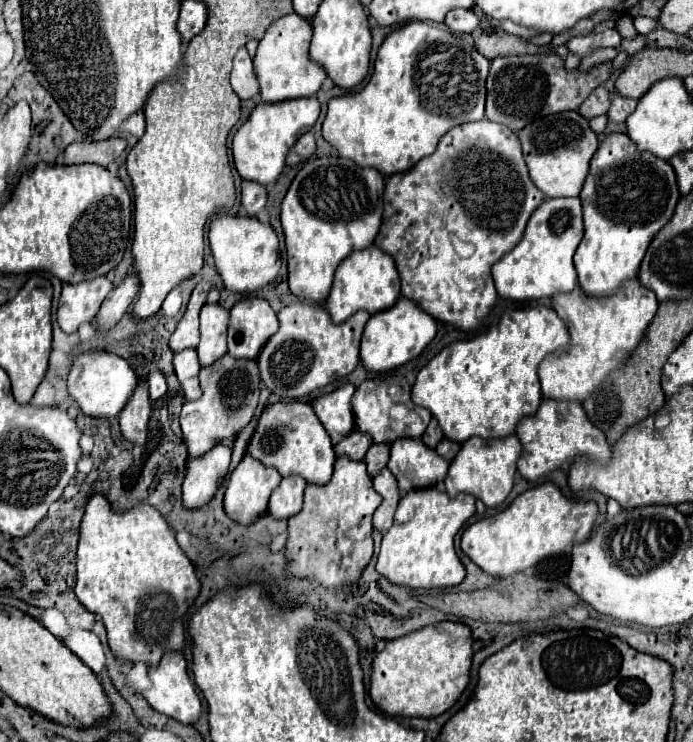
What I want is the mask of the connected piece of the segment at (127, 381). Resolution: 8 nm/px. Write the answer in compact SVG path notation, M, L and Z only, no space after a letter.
M85 353L75 359L69 371L69 395L79 405L83 415L93 419L115 419L125 409L137 389L137 375L125 359L113 353Z

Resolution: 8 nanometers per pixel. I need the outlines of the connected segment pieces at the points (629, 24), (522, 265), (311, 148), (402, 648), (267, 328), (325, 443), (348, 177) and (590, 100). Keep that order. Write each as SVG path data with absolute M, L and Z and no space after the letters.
M621 15L617 19L617 31L623 39L635 39L635 33L637 29L633 27L633 17L631 15Z
M577 197L545 199L531 215L521 243L493 267L493 281L499 297L527 303L555 293L571 293L577 287L573 253L583 239L581 201Z
M309 131L309 133L301 135L301 139L293 145L293 151L289 151L289 165L299 165L299 163L307 161L315 151L317 151L315 137Z
M451 621L427 625L419 631L407 633L399 639L387 641L385 649L373 659L371 685L369 685L371 701L377 705L379 711L383 711L391 717L433 719L433 717L445 713L457 701L457 697L463 693L463 689L469 683L469 669L471 669L471 657L473 657L471 645L473 645L473 637L471 637L469 627L463 623L451 623Z
M247 297L231 309L229 355L235 359L257 359L265 343L279 331L275 311L265 299Z
M275 403L267 407L257 423L257 429L249 441L247 453L263 463L265 467L273 467L281 473L281 477L299 475L311 485L327 485L333 475L335 451L327 431L321 427L315 411L307 403Z
M313 157L301 167L281 203L289 289L295 297L323 303L339 263L353 251L373 245L383 219L383 189L385 179L377 169L357 167L343 157Z
M597 87L593 89L593 93L583 101L583 105L579 107L579 113L585 119L593 119L597 115L605 115L611 107L611 95L605 87Z

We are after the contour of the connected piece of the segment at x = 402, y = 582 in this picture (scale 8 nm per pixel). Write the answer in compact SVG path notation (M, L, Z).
M421 489L409 491L397 507L395 521L389 531L383 533L383 543L377 557L377 573L383 575L389 583L409 589L437 589L437 587L455 587L465 579L465 567L453 551L453 539L457 531L475 515L475 497L473 495L457 495L457 499L449 499L445 491L437 489Z

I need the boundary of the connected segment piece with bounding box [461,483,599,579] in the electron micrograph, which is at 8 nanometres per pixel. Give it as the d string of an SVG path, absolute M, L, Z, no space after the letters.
M545 483L521 493L505 511L483 517L467 527L461 537L461 549L487 575L509 579L551 555L567 553L575 543L587 541L597 515L599 509L593 501L583 503L567 499L553 483Z

